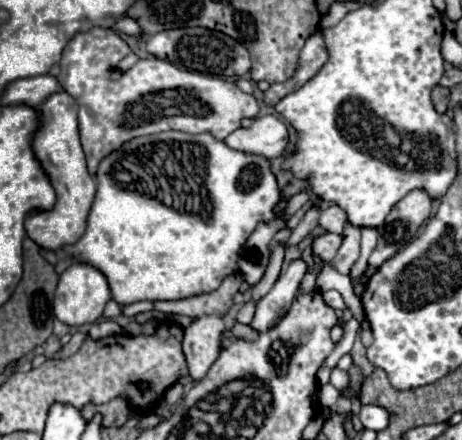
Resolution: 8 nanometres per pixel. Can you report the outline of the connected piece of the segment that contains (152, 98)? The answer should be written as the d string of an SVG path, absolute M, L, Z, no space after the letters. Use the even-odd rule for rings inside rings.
M100 26L76 34L62 52L58 82L78 102L80 140L90 174L96 174L98 162L122 146L122 142L130 140L136 130L140 134L164 130L182 130L190 134L208 132L216 140L224 140L240 126L242 118L258 116L260 108L254 96L238 90L234 82L220 76L180 70L160 58L140 60L128 72L122 72L120 78L110 78L112 70L128 54L128 44L114 30Z

